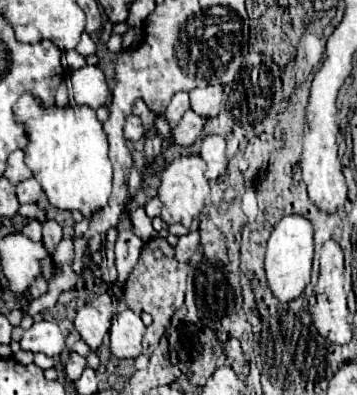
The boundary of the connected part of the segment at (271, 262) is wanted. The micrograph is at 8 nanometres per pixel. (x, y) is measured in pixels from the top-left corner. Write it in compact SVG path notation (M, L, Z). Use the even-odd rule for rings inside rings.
M287 215L283 217L269 241L265 254L265 272L269 289L281 303L295 301L311 279L311 261L313 261L313 227L301 215Z

